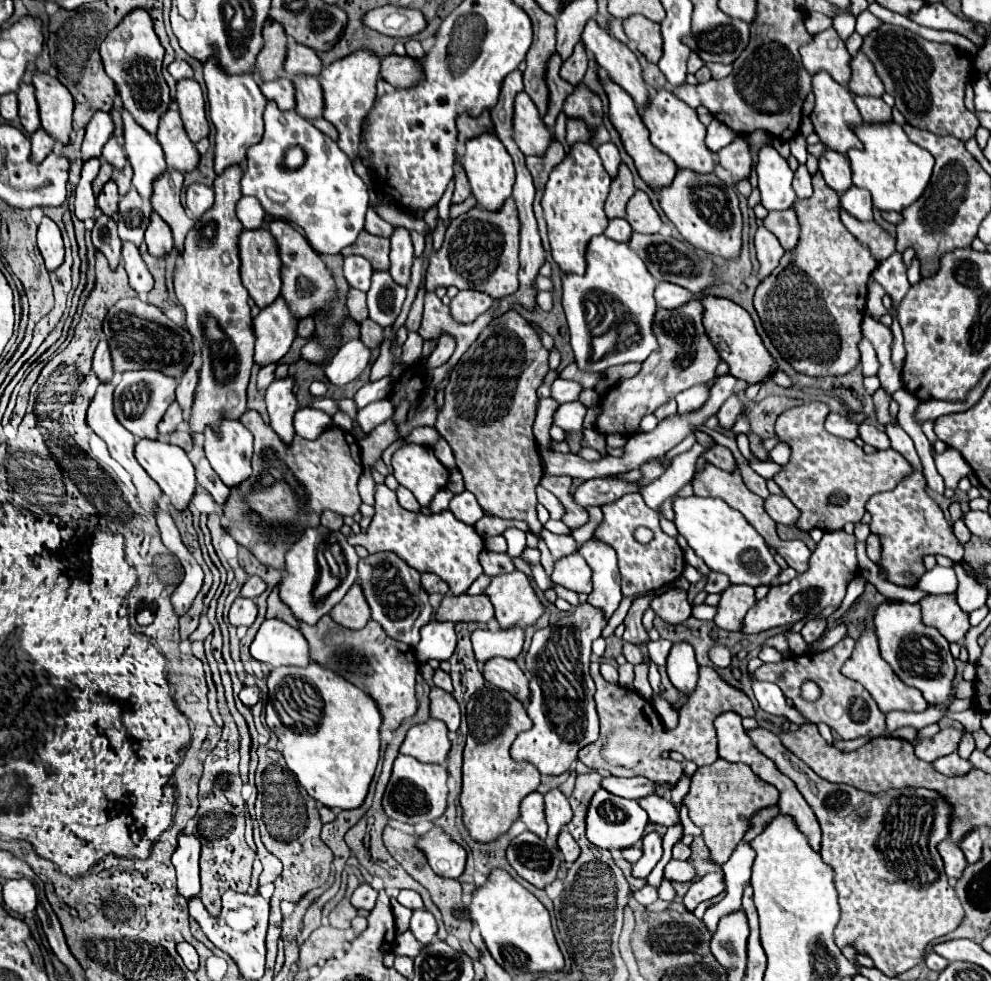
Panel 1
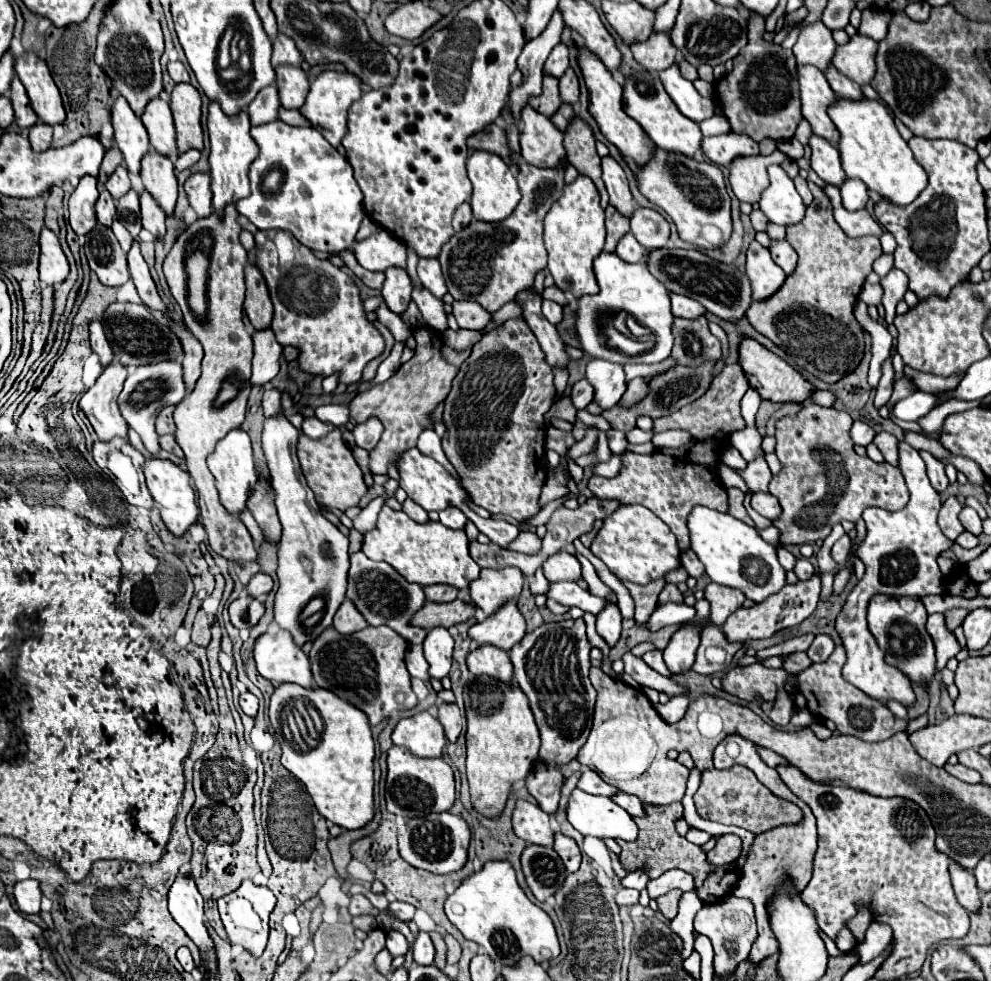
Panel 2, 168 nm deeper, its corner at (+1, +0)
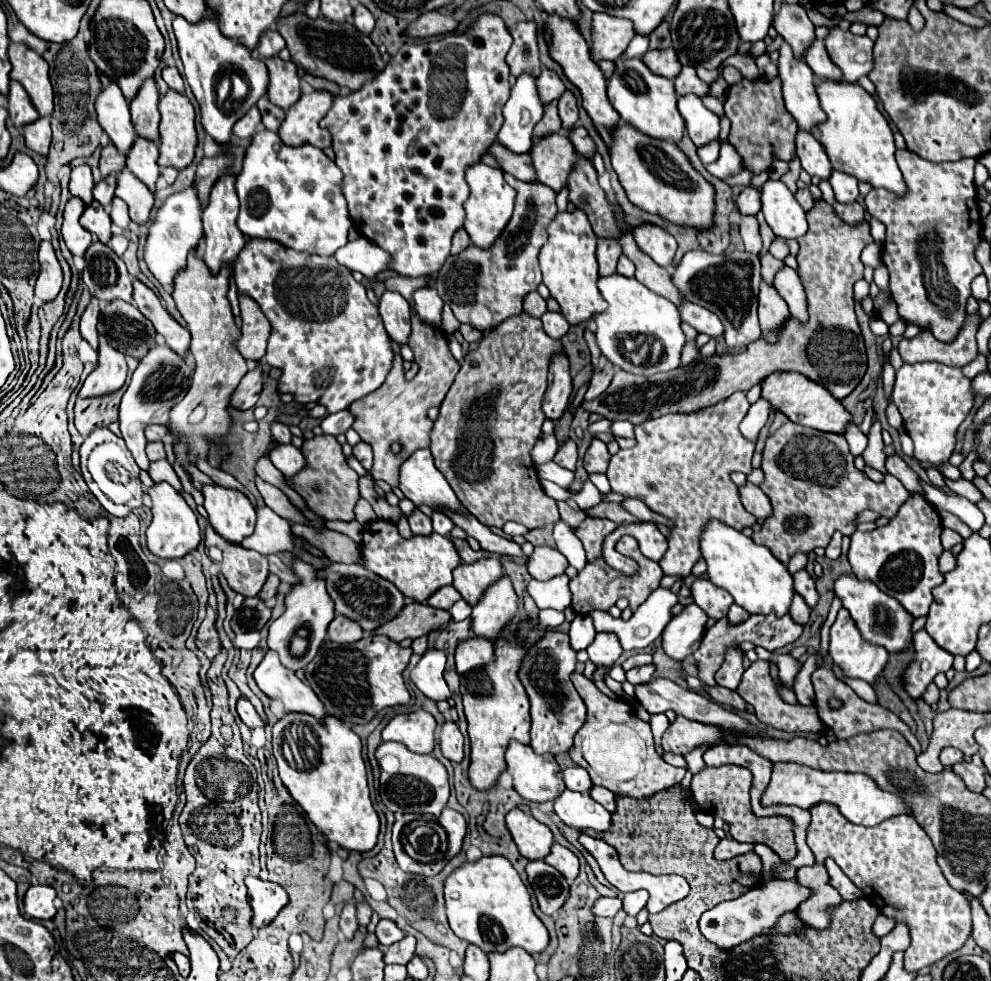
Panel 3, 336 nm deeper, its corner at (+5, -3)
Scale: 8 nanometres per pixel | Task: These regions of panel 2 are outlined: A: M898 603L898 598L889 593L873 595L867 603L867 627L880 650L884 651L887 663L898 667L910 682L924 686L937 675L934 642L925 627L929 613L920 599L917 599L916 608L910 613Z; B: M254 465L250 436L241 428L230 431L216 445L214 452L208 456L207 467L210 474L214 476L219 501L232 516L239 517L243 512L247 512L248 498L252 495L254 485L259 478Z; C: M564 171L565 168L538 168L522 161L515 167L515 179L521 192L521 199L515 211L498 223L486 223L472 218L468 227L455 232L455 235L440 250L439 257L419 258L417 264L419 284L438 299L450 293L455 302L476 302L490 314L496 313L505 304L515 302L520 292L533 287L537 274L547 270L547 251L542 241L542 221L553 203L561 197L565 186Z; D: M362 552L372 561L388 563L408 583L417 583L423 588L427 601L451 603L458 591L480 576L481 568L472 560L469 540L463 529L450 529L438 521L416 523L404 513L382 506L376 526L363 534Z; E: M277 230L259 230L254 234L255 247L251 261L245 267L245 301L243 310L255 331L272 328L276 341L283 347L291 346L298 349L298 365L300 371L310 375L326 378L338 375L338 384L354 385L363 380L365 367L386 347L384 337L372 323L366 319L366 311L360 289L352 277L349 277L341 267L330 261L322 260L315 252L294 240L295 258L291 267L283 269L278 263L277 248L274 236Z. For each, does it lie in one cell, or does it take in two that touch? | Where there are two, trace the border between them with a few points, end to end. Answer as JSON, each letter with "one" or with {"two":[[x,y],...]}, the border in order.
{"A":"one","B":"one","C":{"two":[[437,257],[442,275],[447,292]]},"D":{"two":[[423,588],[428,584],[445,583],[459,589]]},"E":{"two":[[251,260],[263,276],[267,287],[272,306],[271,327]]}}

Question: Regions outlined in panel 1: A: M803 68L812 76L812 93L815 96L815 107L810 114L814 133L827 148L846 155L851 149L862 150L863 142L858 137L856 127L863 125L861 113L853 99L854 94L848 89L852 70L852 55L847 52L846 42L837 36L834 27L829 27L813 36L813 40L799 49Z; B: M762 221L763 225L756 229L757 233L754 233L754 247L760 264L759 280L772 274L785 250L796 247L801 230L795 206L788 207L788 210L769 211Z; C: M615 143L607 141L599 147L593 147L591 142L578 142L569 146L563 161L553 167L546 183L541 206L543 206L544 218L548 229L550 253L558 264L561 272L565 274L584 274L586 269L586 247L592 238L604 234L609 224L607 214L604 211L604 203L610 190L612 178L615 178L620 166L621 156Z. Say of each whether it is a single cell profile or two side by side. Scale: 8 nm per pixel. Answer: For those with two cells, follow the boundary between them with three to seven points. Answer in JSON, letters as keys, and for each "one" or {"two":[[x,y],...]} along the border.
{"A":{"two":[[811,75],[818,70],[824,70],[840,84],[847,86]]},"B":{"two":[[763,225],[776,237],[784,250]]},"C":{"two":[[596,148],[601,164],[611,178]]}}

